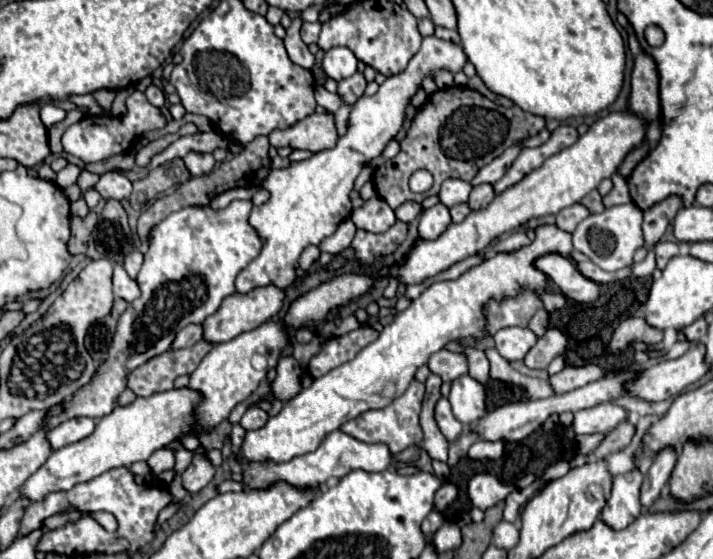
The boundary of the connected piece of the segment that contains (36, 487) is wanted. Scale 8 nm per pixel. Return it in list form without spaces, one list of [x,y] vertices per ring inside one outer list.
[[[184,386],[156,392],[148,398],[136,398],[128,406],[116,406],[110,414],[98,420],[94,432],[88,438],[54,450],[50,458],[26,480],[26,484],[20,488],[20,494],[36,502],[42,500],[48,492],[70,490],[76,484],[88,482],[112,468],[128,468],[138,460],[148,460],[154,450],[164,448],[174,440],[180,440],[182,436],[196,436],[200,432],[196,408],[202,400],[204,396],[200,392]]]

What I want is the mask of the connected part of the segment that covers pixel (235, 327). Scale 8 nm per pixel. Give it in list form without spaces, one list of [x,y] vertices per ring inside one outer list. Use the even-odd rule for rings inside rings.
[[[276,286],[256,288],[256,290],[248,292],[248,294],[232,294],[232,296],[228,296],[222,302],[222,306],[202,322],[204,340],[210,342],[210,344],[220,344],[220,342],[228,342],[228,340],[240,336],[242,332],[258,328],[262,322],[272,318],[282,308],[282,300],[284,300],[284,292],[278,290]]]

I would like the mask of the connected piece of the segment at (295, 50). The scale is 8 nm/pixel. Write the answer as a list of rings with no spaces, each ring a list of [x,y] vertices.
[[[300,18],[292,20],[292,26],[286,30],[286,38],[284,38],[284,46],[288,50],[288,56],[294,64],[302,66],[302,68],[312,68],[314,66],[314,56],[310,54],[308,46],[302,42],[300,38]]]

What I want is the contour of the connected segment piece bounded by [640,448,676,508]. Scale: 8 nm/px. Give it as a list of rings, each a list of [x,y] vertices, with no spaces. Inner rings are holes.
[[[666,448],[664,452],[660,452],[654,458],[654,462],[652,462],[648,474],[644,476],[644,482],[642,482],[642,490],[640,490],[642,506],[650,508],[654,504],[654,500],[660,496],[662,488],[666,486],[670,474],[674,470],[674,464],[676,464],[676,452],[670,448]]]

